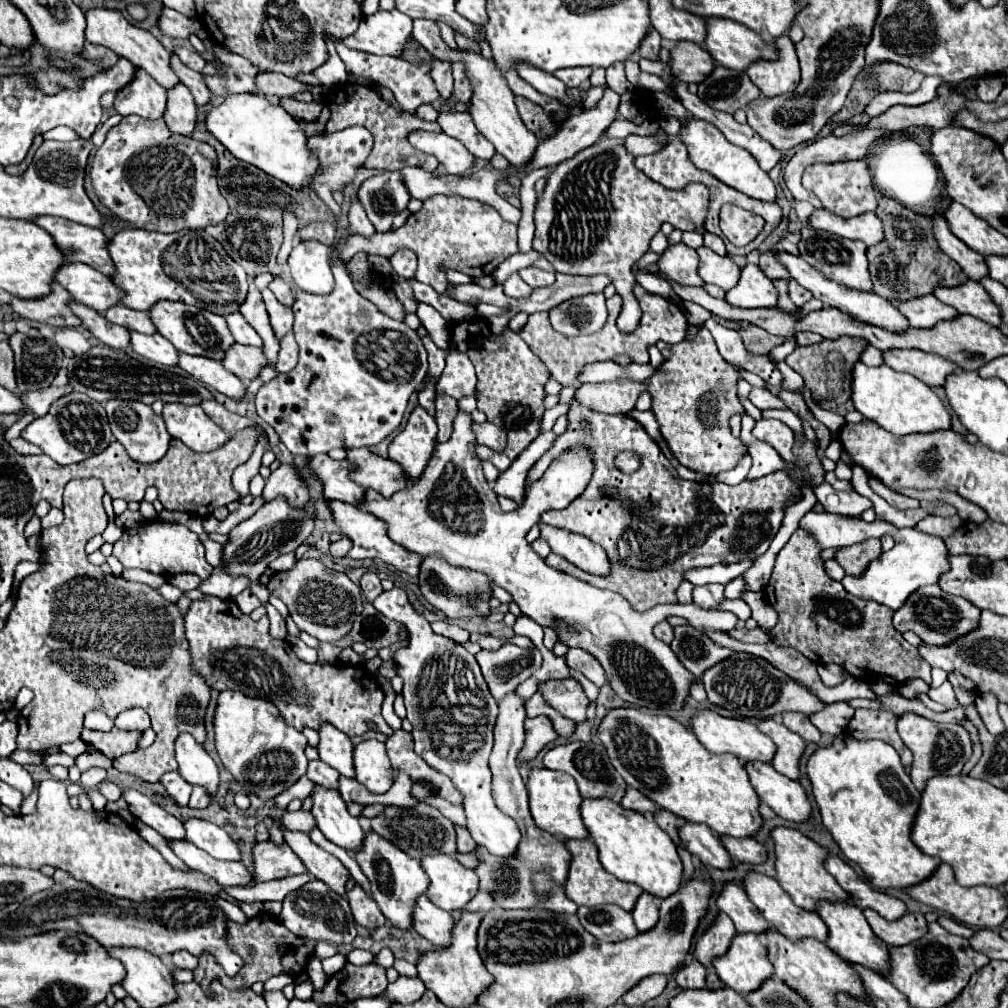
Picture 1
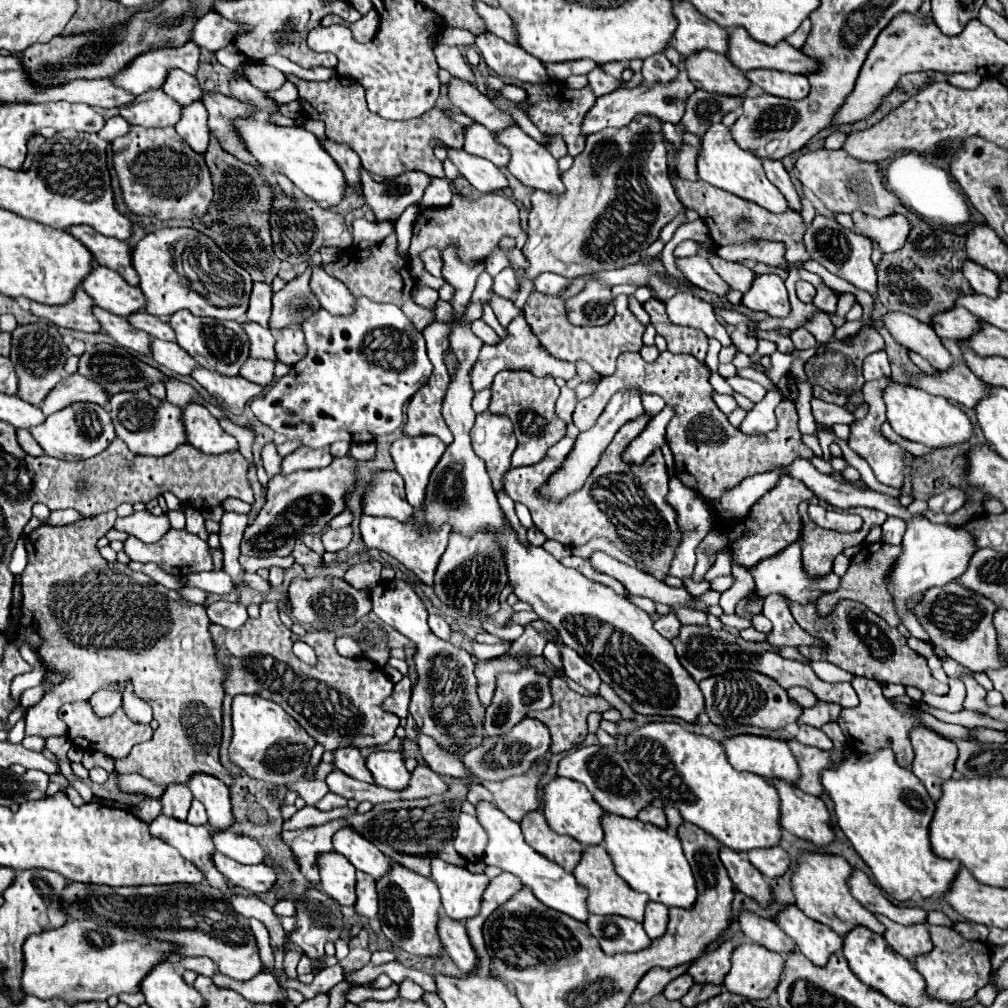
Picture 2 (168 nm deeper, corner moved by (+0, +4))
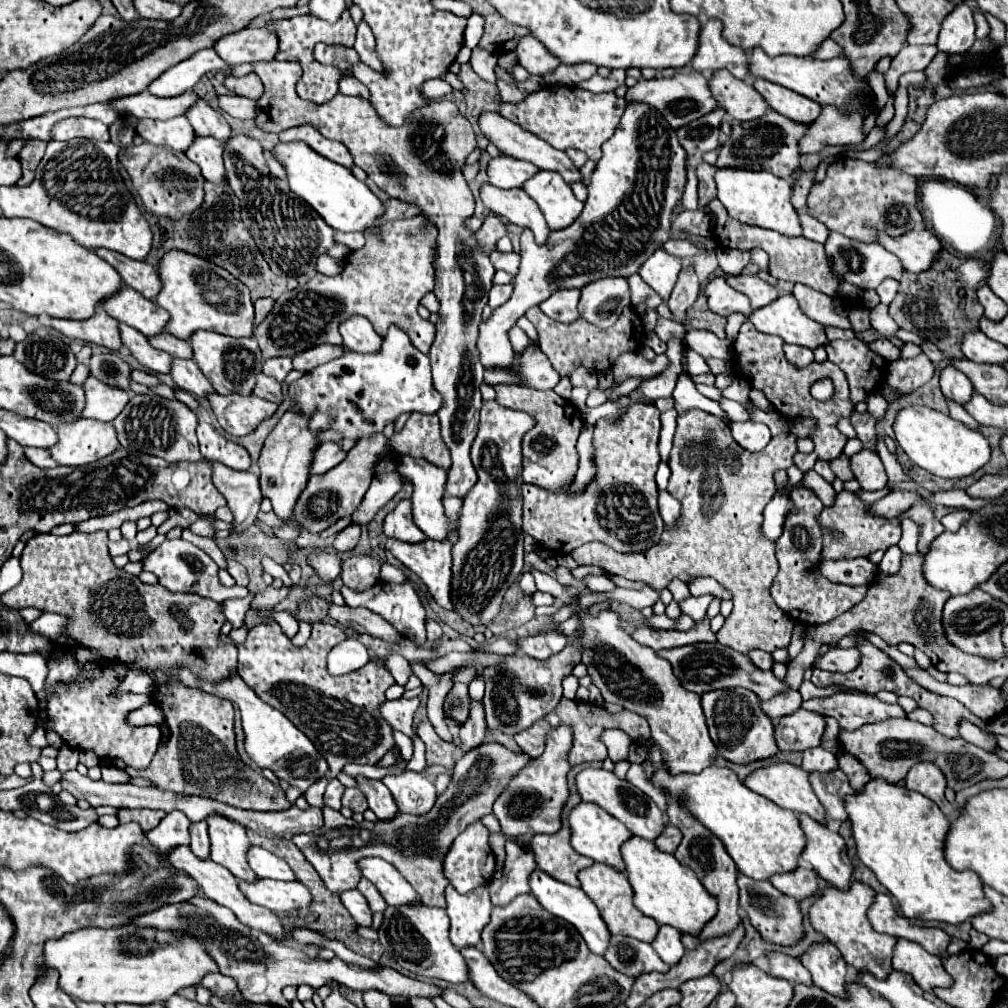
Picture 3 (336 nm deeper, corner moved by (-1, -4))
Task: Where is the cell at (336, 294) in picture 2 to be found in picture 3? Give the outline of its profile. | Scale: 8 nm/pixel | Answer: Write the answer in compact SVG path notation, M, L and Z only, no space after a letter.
M348 318L340 326L340 334L344 338L344 346L362 354L376 354L382 348L382 338L374 332L366 318Z

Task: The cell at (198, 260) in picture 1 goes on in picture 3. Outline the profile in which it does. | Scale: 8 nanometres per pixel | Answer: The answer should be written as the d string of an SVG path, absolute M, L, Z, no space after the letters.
M170 250L158 264L162 278L162 292L156 296L156 304L168 310L170 326L166 328L180 340L190 340L198 330L212 330L232 338L252 336L254 308L248 288L236 280L230 272L214 266L198 256Z

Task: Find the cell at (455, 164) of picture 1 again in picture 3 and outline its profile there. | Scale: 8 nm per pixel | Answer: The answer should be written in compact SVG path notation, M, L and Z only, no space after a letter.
M488 184L480 190L480 198L484 206L496 216L508 218L512 224L520 228L528 228L534 232L534 240L538 246L546 244L550 238L550 230L538 206L534 206L532 198L524 190L498 190Z

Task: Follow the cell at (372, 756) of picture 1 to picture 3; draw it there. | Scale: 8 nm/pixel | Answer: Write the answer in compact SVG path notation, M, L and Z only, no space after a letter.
M410 770L400 776L386 776L382 782L392 792L402 814L428 814L438 798L434 784Z

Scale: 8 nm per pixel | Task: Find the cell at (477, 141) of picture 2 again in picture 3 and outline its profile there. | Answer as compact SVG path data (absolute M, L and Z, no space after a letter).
M510 156L492 158L488 164L490 184L496 188L522 188L528 178L532 178L538 168L526 160L516 160Z

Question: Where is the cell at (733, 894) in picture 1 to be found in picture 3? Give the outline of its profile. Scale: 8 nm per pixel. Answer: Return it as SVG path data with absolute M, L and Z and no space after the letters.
M780 952L770 954L768 960L770 960L770 966L772 966L772 976L774 976L774 978L782 978L782 980L788 980L788 982L792 982L792 984L812 986L810 972L802 966L800 960L790 958L790 956L784 956L784 954L780 954Z

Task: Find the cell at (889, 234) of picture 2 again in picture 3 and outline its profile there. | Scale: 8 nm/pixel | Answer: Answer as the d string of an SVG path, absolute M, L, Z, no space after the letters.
M912 230L902 238L882 238L880 244L902 260L904 270L914 274L930 270L942 252L940 240L930 230Z

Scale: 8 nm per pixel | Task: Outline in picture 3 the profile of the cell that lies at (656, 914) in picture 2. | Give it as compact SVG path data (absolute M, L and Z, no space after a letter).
M660 926L658 938L654 938L652 946L658 952L658 956L670 966L678 964L680 958L684 956L684 944L680 940L680 934L670 926Z

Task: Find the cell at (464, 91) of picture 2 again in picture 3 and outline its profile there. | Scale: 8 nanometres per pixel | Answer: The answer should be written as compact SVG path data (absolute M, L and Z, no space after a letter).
M488 112L488 114L482 114L482 116L480 116L480 128L482 128L482 132L486 134L486 138L488 138L494 146L498 146L504 154L508 154L508 156L518 158L518 160L528 160L528 162L532 162L534 166L542 168L542 170L558 172L558 174L564 178L566 184L574 184L574 182L584 180L584 178L580 176L580 170L578 170L578 168L572 164L572 160L566 156L566 152L548 146L548 144L546 144L544 140L540 140L538 136L534 136L534 134L522 130L522 128L520 128L518 124L514 124L514 122L508 122L508 120L502 118L500 114L490 114L490 112Z

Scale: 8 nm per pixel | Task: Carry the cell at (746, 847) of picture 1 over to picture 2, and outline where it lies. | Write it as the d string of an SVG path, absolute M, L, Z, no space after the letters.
M773 846L773 848L757 848L757 850L749 850L747 860L765 876L765 878L777 878L781 876L787 866L789 866L789 856L781 846Z

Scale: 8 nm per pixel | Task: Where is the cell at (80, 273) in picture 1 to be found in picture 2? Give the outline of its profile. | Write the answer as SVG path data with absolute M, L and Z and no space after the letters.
M93 266L83 280L81 288L93 298L93 302L117 316L129 316L145 306L141 290L127 284L117 272L105 266Z

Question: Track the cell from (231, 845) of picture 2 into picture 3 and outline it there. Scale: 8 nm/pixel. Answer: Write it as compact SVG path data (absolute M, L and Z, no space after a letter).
M258 846L250 848L250 868L260 878L272 878L272 880L284 880L284 882L298 880L296 874L292 872L292 868L282 858L274 856L272 852L258 848Z

